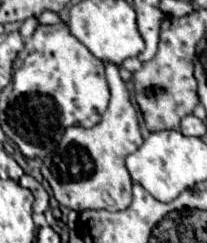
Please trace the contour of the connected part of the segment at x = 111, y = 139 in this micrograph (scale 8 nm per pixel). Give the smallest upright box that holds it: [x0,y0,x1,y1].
[42,64,142,210]

